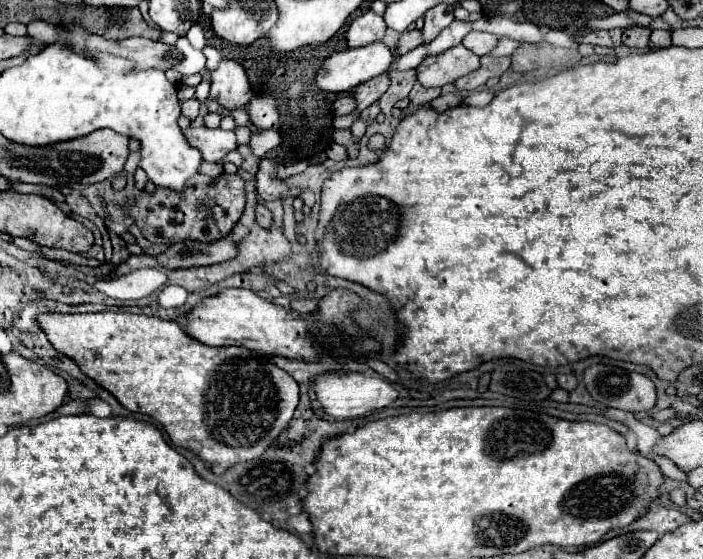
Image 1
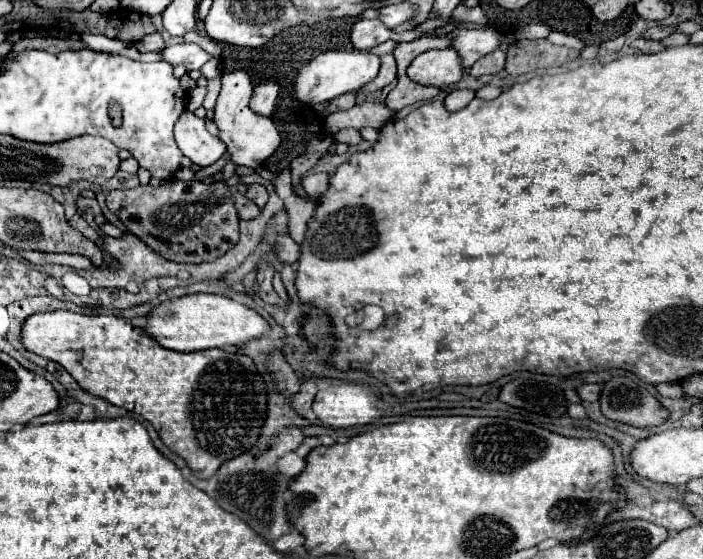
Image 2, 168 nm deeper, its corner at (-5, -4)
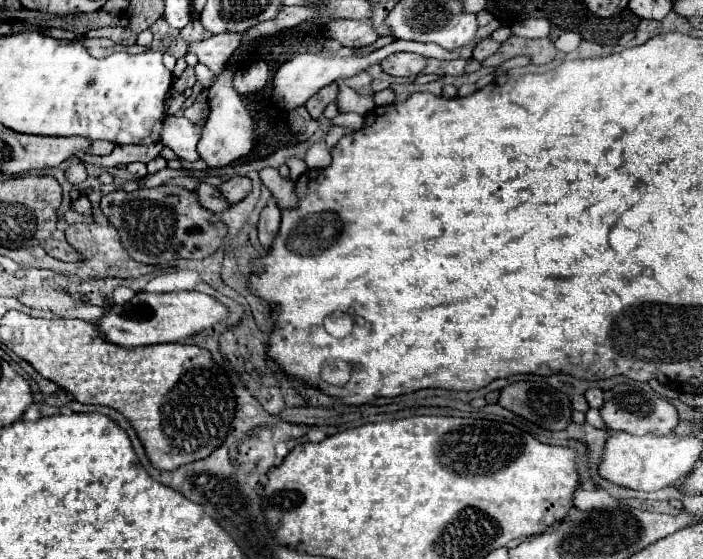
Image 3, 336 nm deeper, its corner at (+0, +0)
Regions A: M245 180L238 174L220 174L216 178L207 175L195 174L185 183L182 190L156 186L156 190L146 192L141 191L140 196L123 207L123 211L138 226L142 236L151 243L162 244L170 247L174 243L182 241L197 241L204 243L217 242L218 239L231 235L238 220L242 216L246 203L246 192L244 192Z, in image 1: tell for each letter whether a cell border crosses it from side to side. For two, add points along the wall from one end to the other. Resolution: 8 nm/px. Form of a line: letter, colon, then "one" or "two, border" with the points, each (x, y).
A: one

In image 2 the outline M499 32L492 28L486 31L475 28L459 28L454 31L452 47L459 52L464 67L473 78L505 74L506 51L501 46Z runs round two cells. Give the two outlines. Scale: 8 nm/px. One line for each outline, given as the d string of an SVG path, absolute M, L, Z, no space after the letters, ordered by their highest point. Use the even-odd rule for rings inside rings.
M489 27L486 31L475 28L456 28L452 47L459 52L464 67L468 70L480 58L487 57L487 54L495 53L495 50L500 49L501 38L502 35L499 32Z
M501 47L495 50L495 53L487 54L487 57L480 58L478 62L471 65L468 69L469 74L473 78L480 78L480 76L494 75L499 77L498 74L505 74L505 64L506 64L506 51L505 48Z

